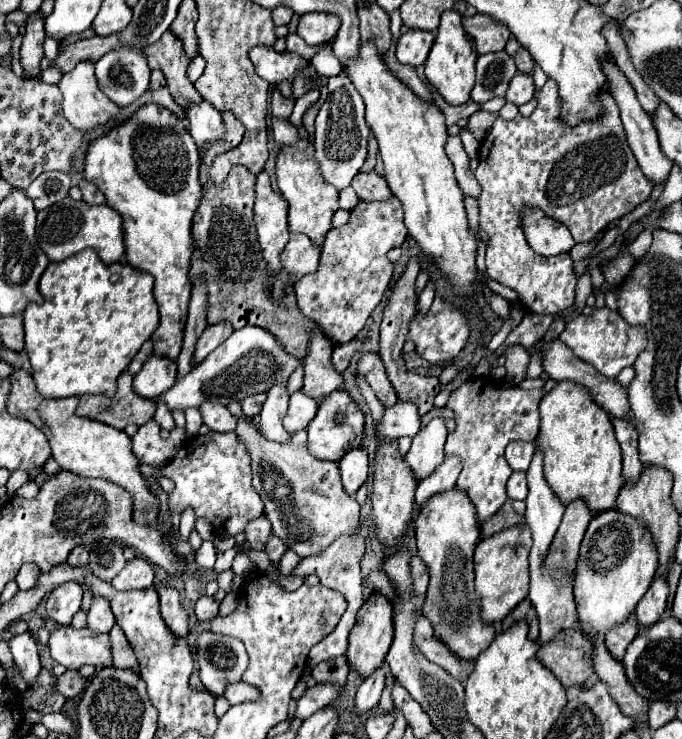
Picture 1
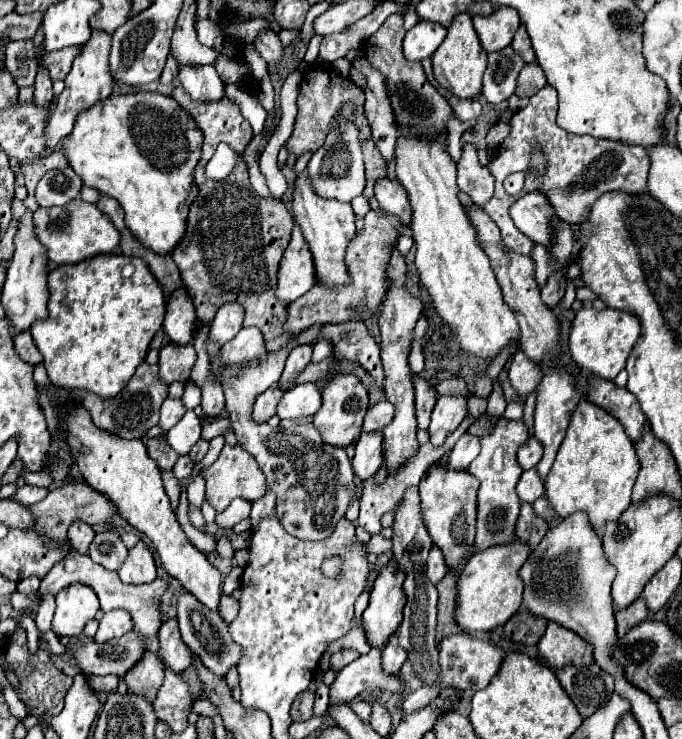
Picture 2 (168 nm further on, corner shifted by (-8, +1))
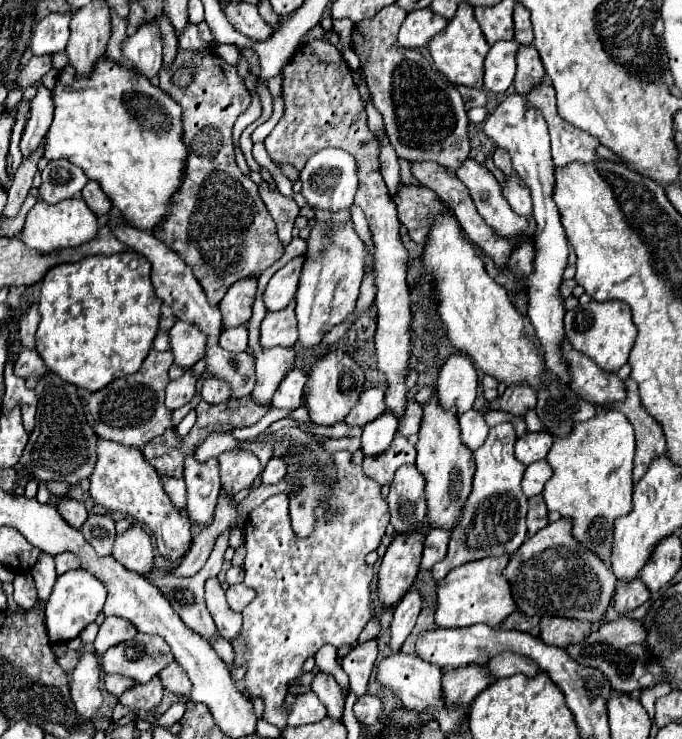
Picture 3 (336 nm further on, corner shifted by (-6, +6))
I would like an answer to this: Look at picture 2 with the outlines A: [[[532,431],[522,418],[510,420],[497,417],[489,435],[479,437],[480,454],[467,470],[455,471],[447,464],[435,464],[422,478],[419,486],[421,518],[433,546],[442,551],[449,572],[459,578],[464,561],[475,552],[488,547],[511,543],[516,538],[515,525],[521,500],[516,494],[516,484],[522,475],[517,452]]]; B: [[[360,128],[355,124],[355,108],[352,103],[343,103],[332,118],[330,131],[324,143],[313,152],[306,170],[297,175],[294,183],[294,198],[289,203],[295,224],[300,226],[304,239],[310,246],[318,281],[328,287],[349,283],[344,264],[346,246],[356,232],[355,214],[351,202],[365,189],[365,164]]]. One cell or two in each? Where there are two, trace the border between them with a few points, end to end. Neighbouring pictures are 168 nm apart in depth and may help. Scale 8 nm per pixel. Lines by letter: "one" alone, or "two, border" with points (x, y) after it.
A: two, border (467, 470), (476, 478), (478, 483), (473, 543), (475, 551)
B: two, border (306, 170), (313, 188), (322, 196), (350, 202)

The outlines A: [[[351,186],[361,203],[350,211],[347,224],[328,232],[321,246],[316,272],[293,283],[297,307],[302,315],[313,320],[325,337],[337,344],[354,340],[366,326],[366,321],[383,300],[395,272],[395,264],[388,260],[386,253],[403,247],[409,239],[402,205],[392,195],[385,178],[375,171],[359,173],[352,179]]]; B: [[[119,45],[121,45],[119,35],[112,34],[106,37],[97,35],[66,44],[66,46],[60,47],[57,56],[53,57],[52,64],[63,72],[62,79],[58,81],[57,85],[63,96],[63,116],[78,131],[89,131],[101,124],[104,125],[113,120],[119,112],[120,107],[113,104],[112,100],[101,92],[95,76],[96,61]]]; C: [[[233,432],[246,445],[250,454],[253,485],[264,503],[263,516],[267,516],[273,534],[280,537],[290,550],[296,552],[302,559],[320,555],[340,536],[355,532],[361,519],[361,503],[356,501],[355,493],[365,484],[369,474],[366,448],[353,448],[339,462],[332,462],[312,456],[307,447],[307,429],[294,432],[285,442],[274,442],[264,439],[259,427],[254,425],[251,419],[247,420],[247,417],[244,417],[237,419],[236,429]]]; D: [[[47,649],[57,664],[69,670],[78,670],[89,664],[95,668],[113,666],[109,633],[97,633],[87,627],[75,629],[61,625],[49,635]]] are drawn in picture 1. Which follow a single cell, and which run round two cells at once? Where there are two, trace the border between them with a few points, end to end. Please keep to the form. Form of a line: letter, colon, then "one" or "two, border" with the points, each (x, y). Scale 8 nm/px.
A: two, border (393, 196), (383, 200), (361, 202)
B: two, border (94, 63), (91, 60), (83, 60), (70, 71), (63, 73)
C: two, border (339, 462), (338, 468), (343, 489), (354, 494)
D: one

